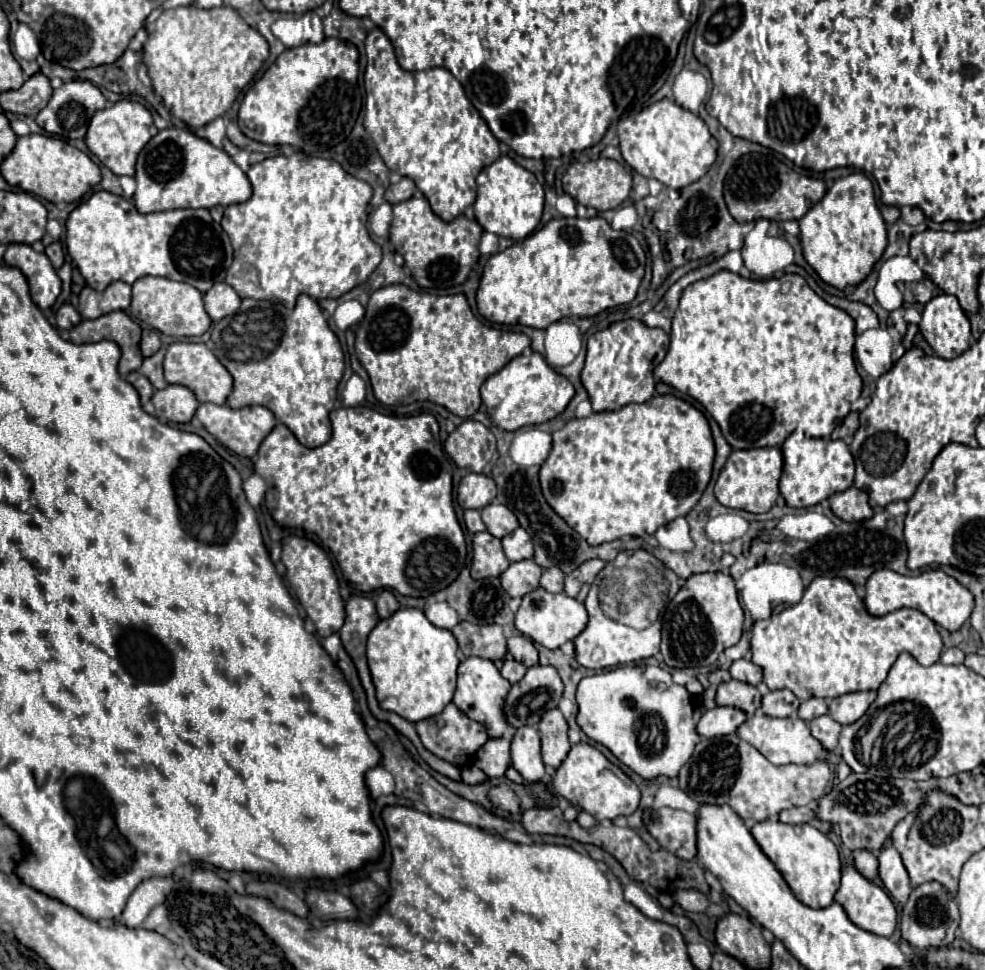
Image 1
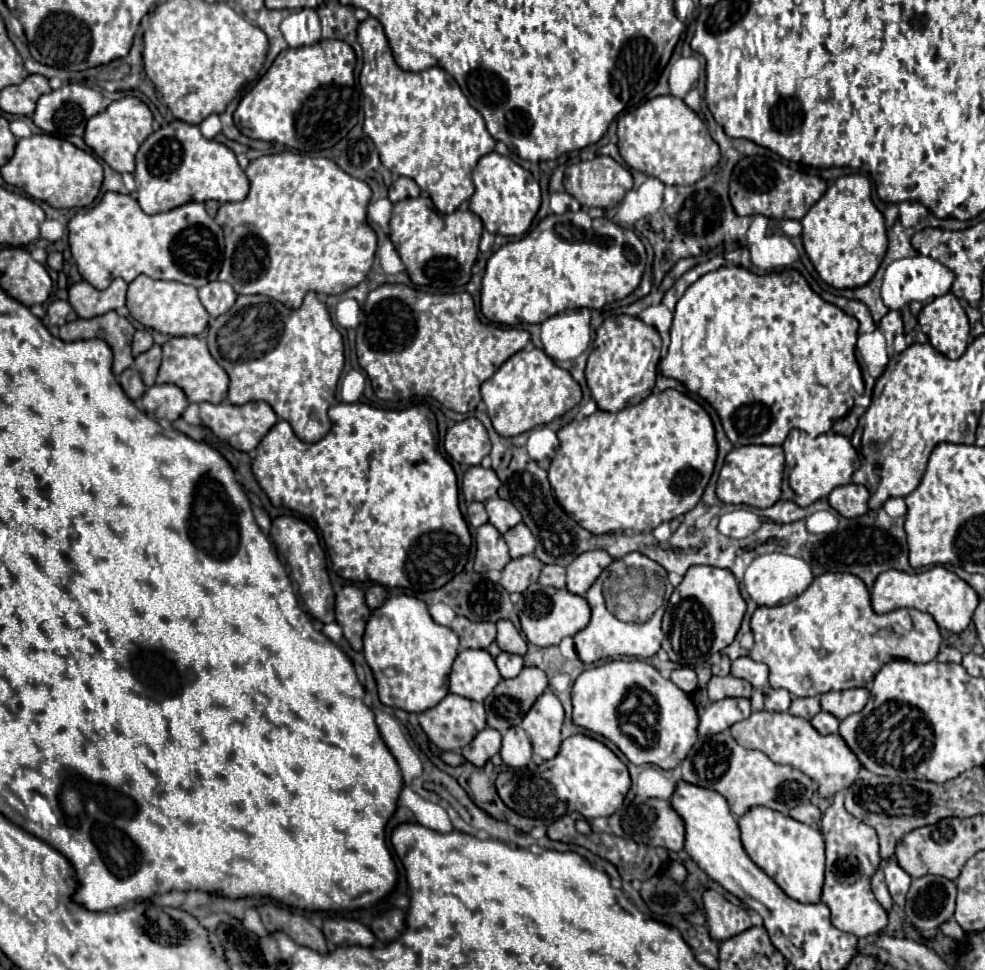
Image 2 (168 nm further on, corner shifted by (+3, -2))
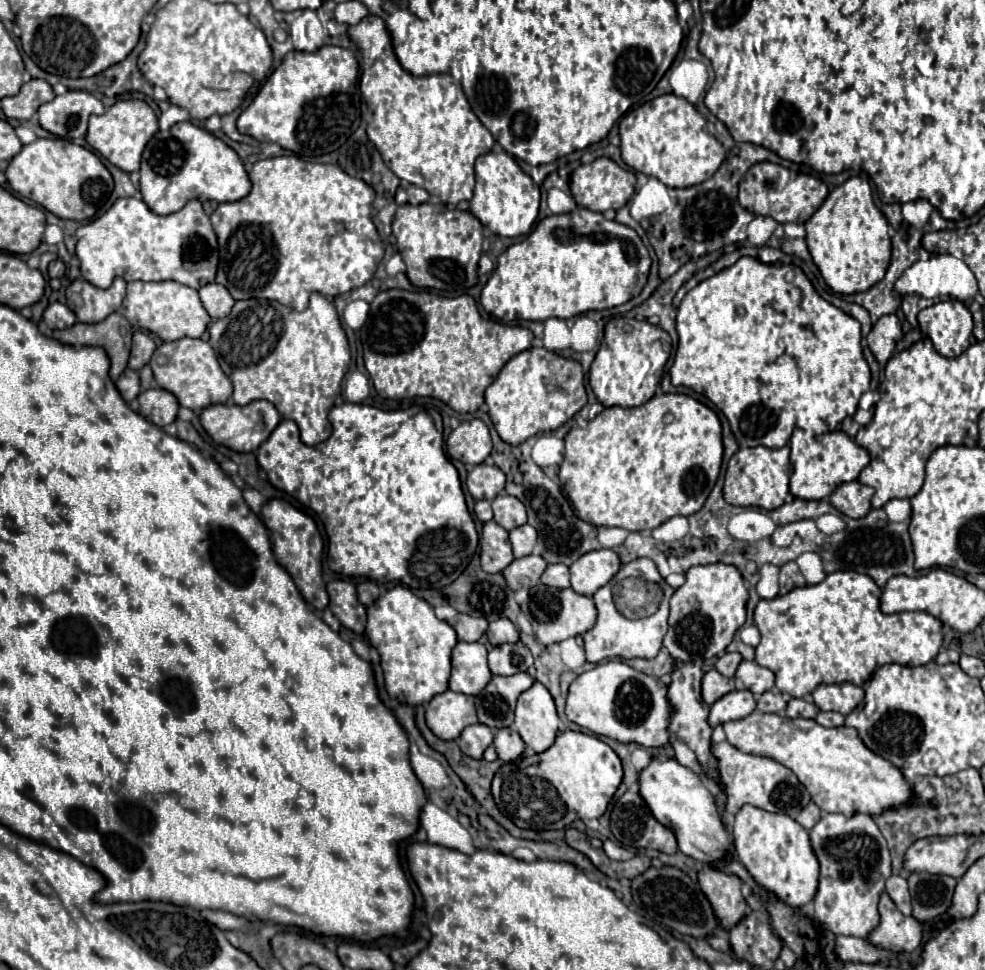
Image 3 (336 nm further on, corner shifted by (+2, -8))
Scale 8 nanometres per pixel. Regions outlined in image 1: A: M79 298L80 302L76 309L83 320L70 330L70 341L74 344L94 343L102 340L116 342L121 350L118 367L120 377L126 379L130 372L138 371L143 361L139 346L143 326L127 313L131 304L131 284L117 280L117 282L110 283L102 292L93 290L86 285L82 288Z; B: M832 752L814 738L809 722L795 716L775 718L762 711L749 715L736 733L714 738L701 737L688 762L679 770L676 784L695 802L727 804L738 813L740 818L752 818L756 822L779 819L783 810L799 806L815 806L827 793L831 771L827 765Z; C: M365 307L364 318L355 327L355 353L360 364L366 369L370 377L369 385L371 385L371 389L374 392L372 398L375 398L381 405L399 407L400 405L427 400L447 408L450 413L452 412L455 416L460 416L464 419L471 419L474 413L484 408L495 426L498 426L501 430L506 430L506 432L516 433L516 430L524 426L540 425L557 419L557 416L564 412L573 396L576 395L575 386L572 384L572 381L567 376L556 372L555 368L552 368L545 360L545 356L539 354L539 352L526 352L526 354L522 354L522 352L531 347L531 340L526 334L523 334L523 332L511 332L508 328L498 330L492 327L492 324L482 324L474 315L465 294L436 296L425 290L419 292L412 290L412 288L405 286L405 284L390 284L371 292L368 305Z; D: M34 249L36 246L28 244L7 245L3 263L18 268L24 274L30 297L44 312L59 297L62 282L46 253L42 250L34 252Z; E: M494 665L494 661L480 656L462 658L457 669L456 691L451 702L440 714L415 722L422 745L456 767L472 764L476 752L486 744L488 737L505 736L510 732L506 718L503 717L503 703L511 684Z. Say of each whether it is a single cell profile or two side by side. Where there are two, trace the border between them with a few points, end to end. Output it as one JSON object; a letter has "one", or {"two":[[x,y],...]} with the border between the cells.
{"A":{"two":[[126,311],[117,309],[91,319],[83,319]]},"B":{"two":[[734,733],[751,743],[776,764],[808,764],[817,759],[827,760]]},"C":{"two":[[521,354],[512,357],[481,385],[480,402],[483,407]]},"D":"one","E":{"two":[[451,702],[468,716],[480,721],[485,726],[489,736]]}}

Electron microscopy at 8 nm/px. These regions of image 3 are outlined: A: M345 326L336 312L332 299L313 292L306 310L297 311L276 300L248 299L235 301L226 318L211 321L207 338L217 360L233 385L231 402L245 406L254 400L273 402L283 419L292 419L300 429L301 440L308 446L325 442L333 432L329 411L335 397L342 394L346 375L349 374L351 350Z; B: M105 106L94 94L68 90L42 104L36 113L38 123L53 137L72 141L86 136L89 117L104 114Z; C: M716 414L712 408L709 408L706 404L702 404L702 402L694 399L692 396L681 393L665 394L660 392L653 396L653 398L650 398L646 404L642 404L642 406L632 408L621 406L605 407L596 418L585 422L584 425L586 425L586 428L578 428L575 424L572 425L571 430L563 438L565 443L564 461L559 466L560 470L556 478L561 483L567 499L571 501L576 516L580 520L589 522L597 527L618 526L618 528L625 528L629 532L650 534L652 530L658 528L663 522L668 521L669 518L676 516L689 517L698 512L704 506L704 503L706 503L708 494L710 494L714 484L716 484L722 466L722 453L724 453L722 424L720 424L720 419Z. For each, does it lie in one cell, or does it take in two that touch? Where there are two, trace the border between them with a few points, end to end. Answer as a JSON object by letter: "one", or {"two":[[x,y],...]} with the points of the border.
{"A":"one","B":"one","C":"one"}

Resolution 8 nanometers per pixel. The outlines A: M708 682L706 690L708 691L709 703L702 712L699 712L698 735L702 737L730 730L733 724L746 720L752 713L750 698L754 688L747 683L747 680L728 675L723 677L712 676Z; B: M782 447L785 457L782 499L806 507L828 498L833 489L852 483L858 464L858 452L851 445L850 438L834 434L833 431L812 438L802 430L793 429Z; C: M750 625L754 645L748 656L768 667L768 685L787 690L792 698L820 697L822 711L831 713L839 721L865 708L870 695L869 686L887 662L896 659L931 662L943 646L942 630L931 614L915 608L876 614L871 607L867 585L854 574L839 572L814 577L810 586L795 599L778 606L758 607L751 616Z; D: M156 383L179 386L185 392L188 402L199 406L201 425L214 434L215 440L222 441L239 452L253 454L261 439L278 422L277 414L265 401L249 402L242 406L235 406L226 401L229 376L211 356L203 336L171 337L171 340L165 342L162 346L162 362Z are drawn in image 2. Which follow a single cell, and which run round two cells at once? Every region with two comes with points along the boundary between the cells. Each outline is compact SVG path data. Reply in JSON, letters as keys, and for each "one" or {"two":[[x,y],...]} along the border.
{"A":{"two":[[749,699],[744,697],[725,697],[709,702]]},"B":"one","C":{"two":[[868,687],[831,690],[820,697]]},"D":{"two":[[225,401],[219,403],[202,401],[198,405]]}}

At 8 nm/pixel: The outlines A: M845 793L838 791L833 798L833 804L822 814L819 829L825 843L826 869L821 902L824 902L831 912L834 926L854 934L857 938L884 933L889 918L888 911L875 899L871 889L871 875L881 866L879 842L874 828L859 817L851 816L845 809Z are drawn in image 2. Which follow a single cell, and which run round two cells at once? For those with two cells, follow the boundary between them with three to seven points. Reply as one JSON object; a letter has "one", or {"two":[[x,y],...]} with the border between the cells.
{"A":"one"}

